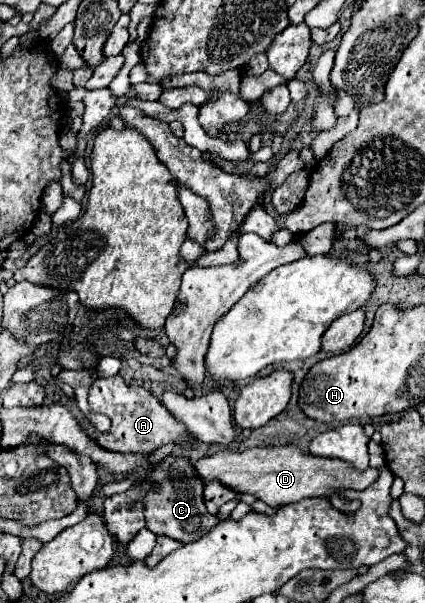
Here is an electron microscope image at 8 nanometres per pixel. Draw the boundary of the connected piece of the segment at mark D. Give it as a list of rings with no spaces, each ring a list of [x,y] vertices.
[[[294,444],[258,446],[258,448],[244,450],[244,452],[224,450],[224,452],[216,452],[212,456],[200,458],[198,462],[194,462],[194,468],[204,482],[218,480],[236,492],[254,494],[256,498],[260,498],[268,506],[292,504],[302,498],[328,496],[334,490],[342,490],[342,488],[364,490],[378,478],[376,468],[368,468],[366,472],[356,472],[342,460],[318,458],[312,454],[304,454]]]

